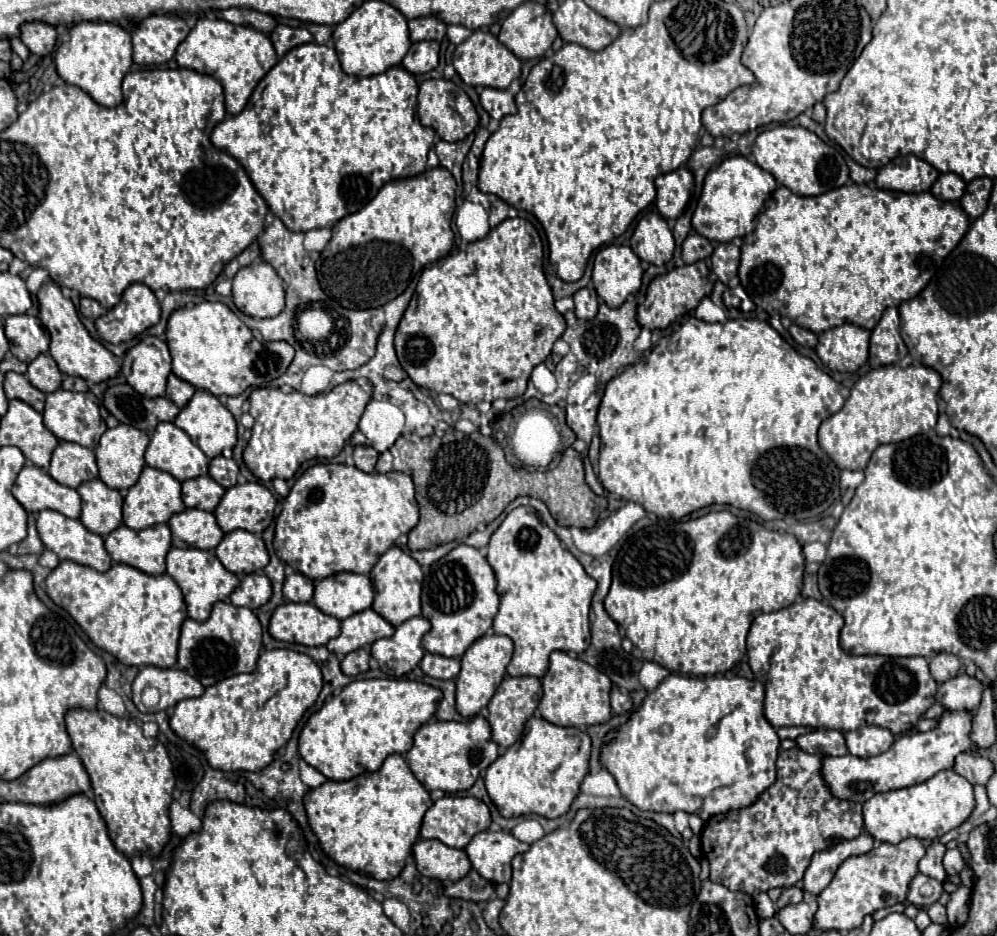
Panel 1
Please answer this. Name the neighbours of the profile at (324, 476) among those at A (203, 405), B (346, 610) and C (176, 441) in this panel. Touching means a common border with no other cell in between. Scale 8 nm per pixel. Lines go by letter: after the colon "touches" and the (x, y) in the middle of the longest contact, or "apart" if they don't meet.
A: apart
B: touches (342, 571)
C: apart

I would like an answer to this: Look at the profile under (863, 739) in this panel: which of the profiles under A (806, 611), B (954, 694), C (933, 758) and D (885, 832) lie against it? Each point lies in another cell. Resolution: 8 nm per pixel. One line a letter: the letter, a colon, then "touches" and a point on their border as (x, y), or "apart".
A: touches (873, 725)
B: apart
C: touches (873, 755)
D: apart

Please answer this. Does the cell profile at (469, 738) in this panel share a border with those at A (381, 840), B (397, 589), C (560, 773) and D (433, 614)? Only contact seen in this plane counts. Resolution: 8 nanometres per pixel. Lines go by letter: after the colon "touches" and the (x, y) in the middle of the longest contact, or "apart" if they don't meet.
A: touches (414, 774)
B: apart
C: touches (491, 763)
D: apart

